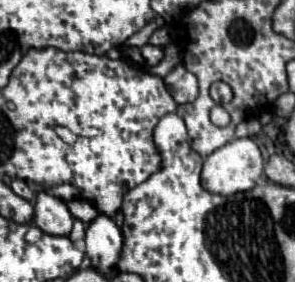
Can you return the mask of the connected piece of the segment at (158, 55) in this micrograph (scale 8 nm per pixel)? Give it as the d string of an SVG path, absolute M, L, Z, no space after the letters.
M144 45L142 47L142 57L146 61L146 67L154 67L162 61L164 53L162 53L162 47L154 47L154 45Z

